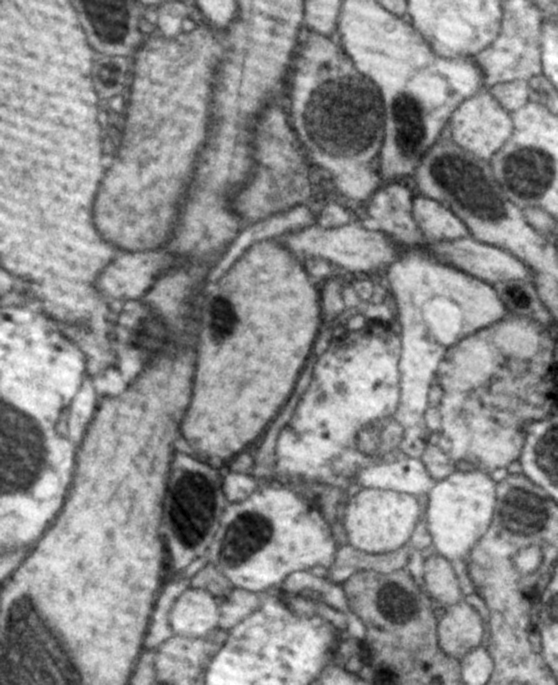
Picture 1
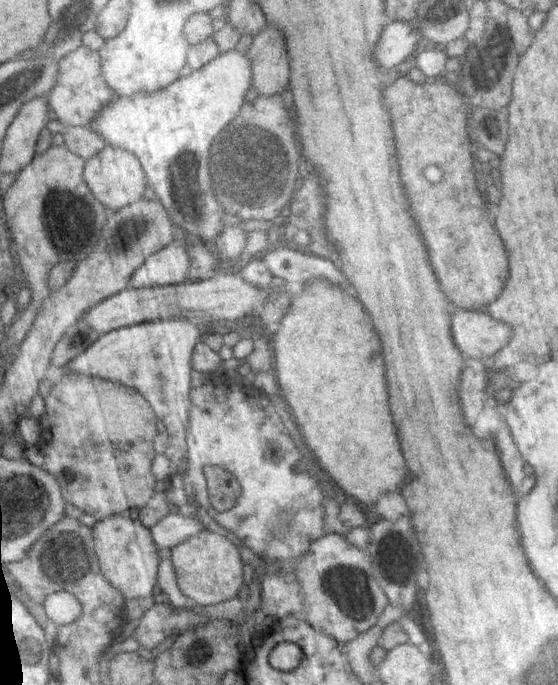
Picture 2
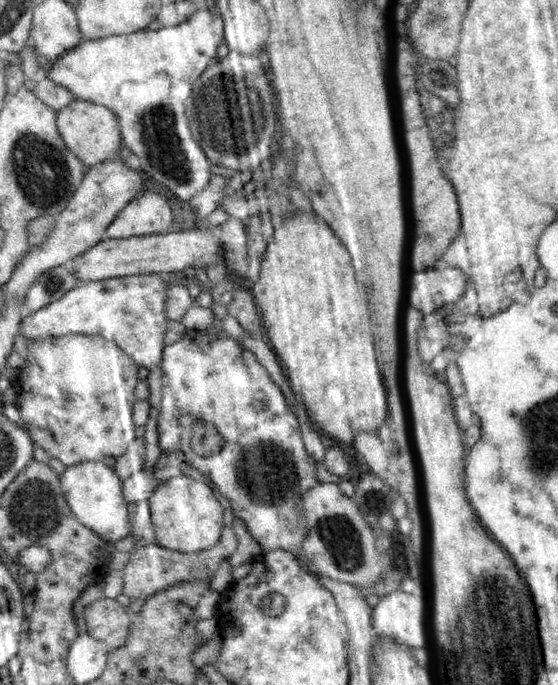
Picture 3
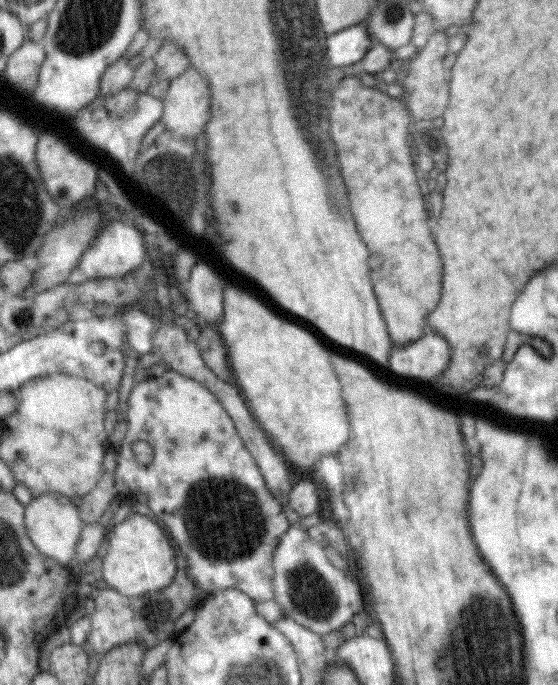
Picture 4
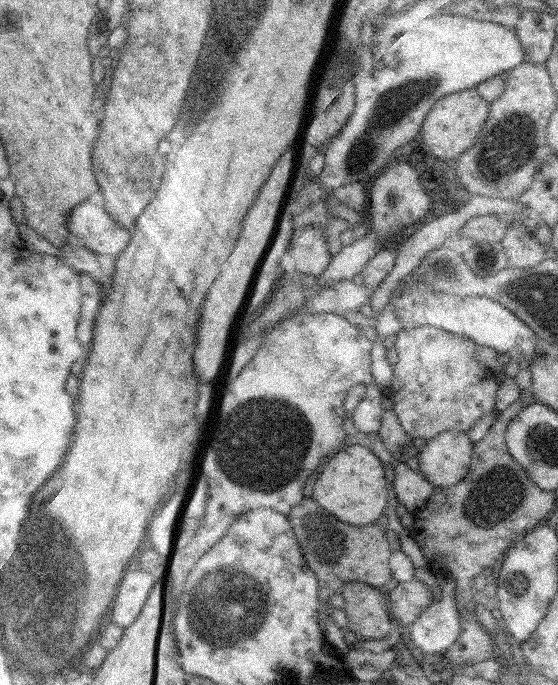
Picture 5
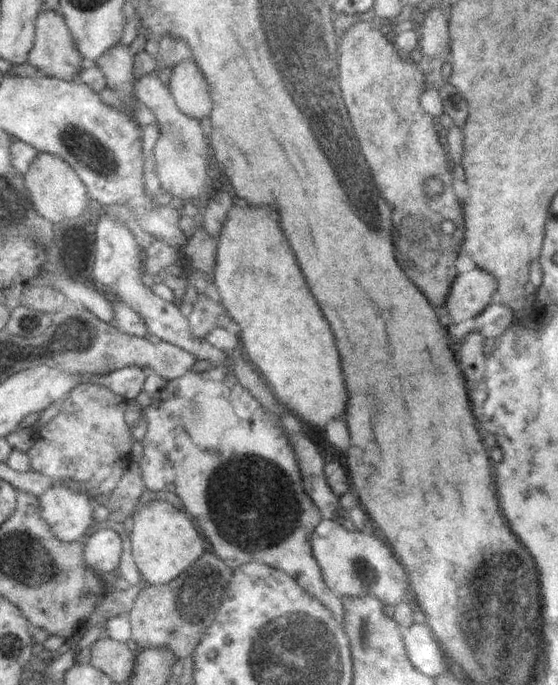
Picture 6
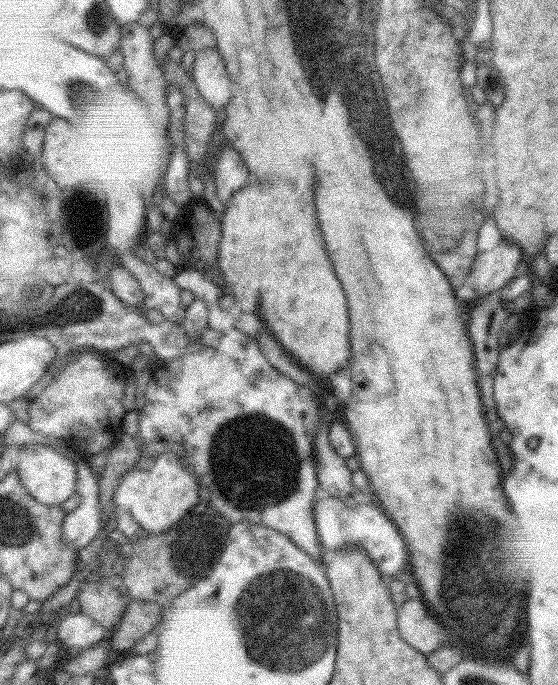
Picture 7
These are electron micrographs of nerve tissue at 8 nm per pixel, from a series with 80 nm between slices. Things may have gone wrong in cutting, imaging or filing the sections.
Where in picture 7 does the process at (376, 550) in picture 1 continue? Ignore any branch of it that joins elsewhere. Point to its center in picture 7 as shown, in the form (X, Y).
(162, 489)

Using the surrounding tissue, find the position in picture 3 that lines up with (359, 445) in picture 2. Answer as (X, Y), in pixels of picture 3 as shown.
(341, 392)

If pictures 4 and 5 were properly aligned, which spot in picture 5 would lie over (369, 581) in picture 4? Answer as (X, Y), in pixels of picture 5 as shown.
(149, 514)

